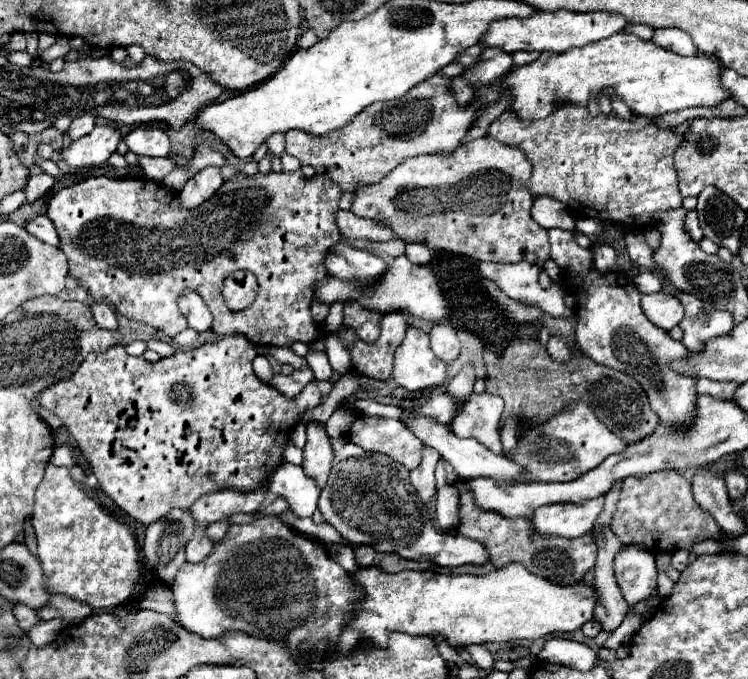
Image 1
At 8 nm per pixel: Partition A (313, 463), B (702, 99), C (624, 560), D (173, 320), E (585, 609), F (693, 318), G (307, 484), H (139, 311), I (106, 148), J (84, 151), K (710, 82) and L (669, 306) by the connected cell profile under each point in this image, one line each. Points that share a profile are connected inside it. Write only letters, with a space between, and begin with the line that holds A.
A
B K
C
D H
E
F
G
I J
L

